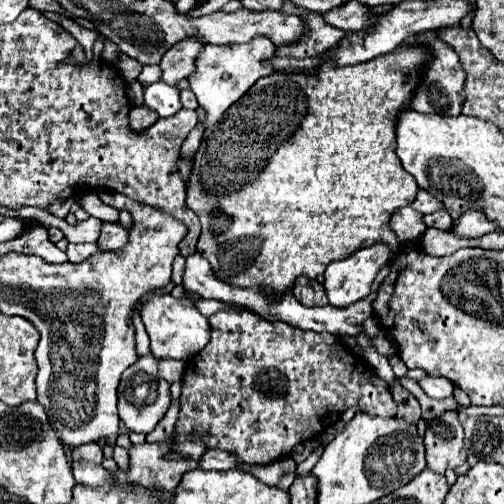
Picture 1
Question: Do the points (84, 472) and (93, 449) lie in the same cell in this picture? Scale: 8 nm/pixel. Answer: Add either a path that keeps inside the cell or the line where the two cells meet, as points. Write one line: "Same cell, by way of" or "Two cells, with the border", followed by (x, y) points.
Two cells, with the border (72, 461), (82, 461), (91, 462), (94, 464), (101, 464)

